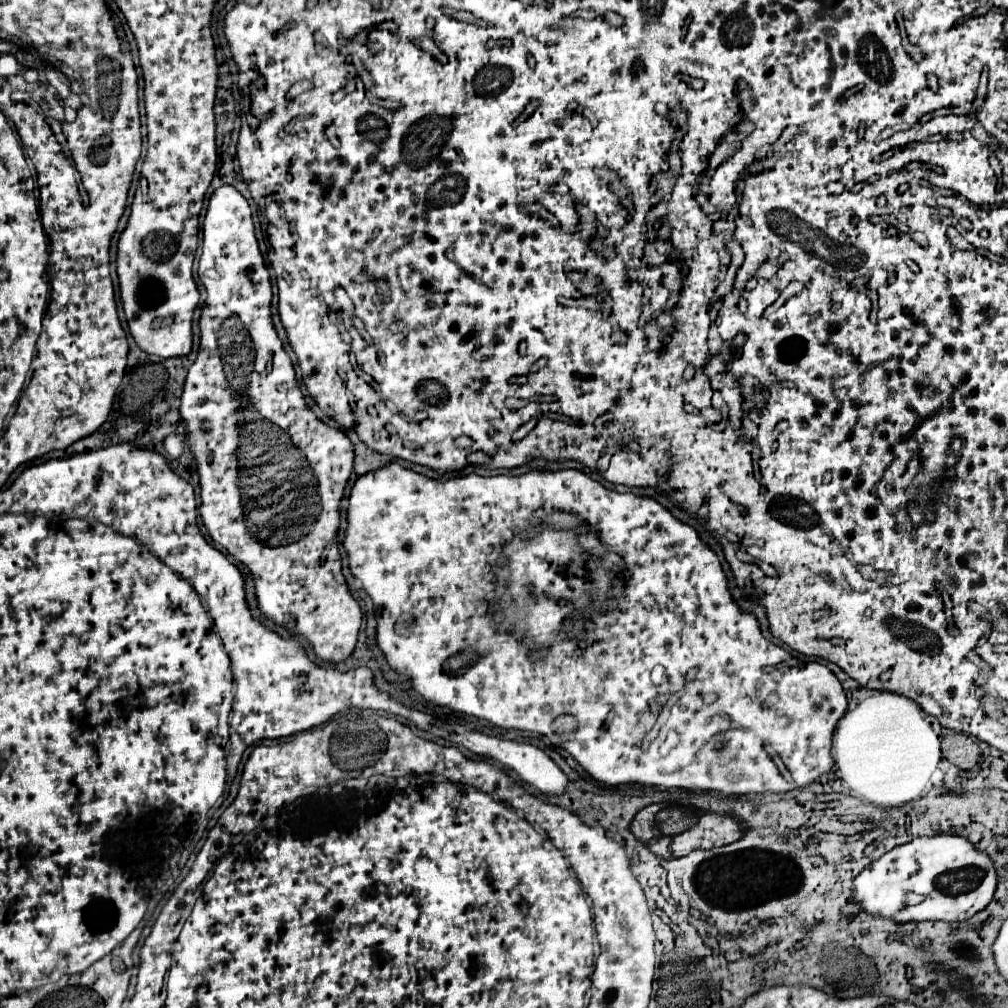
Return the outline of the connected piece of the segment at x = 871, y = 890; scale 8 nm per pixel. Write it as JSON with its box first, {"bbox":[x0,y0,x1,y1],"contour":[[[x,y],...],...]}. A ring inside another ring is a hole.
{"bbox":[853,835,997,923],"contour":[[[933,835],[933,837],[915,837],[905,845],[897,845],[869,867],[865,867],[853,879],[853,903],[863,907],[867,915],[879,915],[885,919],[893,919],[895,923],[921,923],[921,921],[965,921],[973,917],[977,911],[985,909],[991,901],[997,885],[997,875],[991,859],[977,851],[967,839],[959,835]],[[913,891],[923,895],[921,905],[903,905],[903,893]]]}

